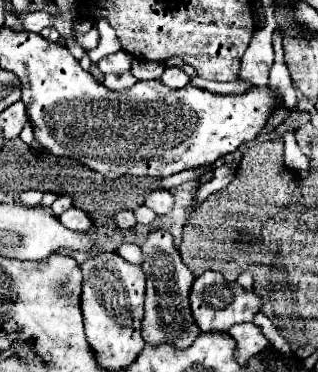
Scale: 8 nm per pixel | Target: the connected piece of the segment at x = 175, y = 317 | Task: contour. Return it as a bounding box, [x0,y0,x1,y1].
[142,230,200,350]

